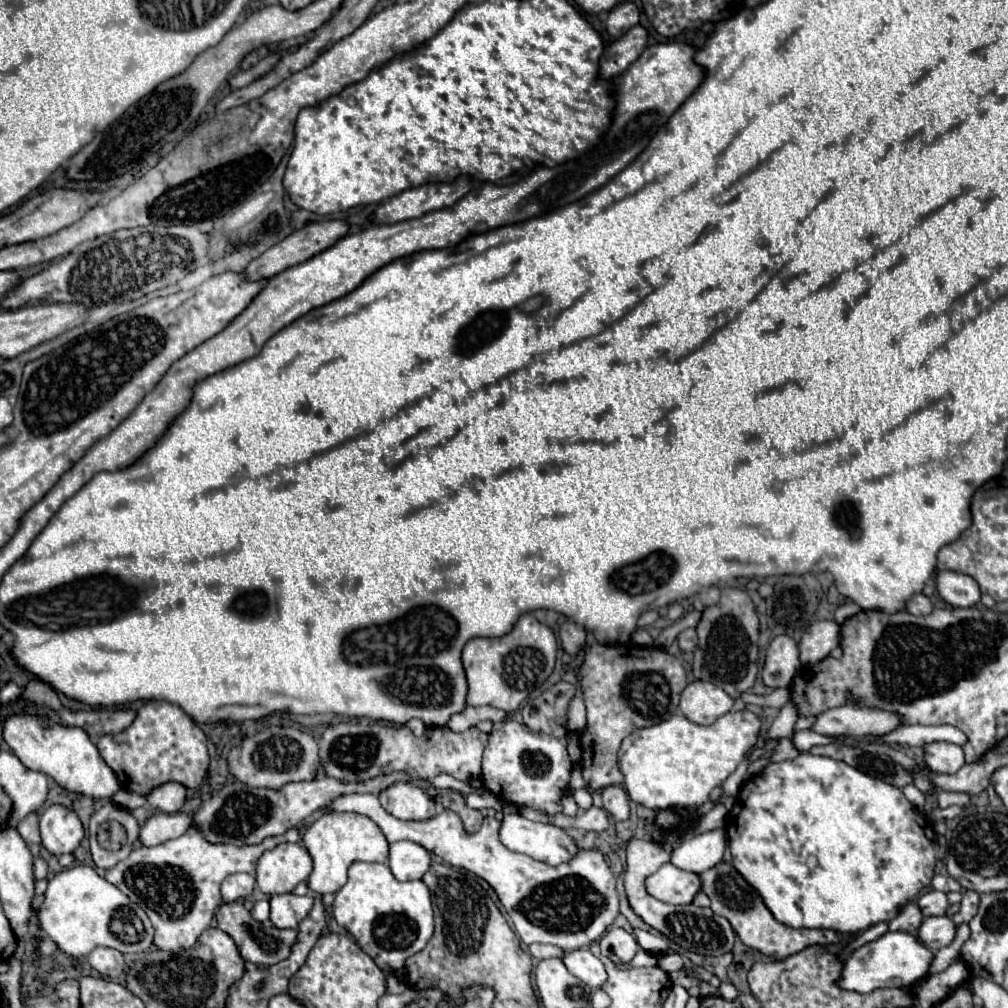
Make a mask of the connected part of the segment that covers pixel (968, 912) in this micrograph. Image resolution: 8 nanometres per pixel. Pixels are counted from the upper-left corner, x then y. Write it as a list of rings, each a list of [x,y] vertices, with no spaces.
[[[965,891],[963,893],[963,901],[961,901],[961,909],[959,909],[957,915],[953,915],[953,921],[957,925],[961,925],[963,921],[969,923],[975,917],[975,913],[977,913],[979,899],[981,899],[981,895],[977,891]]]

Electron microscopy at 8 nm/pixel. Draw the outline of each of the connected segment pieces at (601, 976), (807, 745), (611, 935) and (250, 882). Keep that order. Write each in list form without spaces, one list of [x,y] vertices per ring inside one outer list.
[[[587,947],[567,953],[563,963],[575,977],[579,977],[589,987],[597,989],[607,981],[607,973],[605,973],[603,963]]]
[[[807,729],[807,731],[797,731],[797,733],[793,735],[795,747],[797,747],[799,751],[803,751],[803,753],[807,753],[813,745],[827,745],[827,743],[833,743],[833,741],[835,741],[833,737],[819,735],[819,733],[811,731],[811,729]]]
[[[611,927],[605,933],[605,937],[601,937],[599,945],[601,945],[601,955],[609,957],[613,963],[629,963],[639,949],[635,937],[617,927]]]
[[[233,873],[221,885],[221,895],[225,903],[251,897],[255,889],[255,877],[249,873]]]

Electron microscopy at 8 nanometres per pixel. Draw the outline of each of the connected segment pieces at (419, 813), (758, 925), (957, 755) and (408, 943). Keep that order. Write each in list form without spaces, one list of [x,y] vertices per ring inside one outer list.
[[[397,781],[379,793],[379,801],[387,813],[397,819],[421,821],[425,817],[437,815],[437,805],[413,783]]]
[[[719,863],[711,869],[707,869],[705,873],[699,875],[703,881],[703,891],[707,893],[707,897],[711,899],[711,909],[713,913],[725,917],[735,933],[739,935],[739,939],[751,947],[761,951],[767,957],[773,959],[785,959],[789,955],[795,955],[799,951],[803,951],[805,947],[811,945],[835,945],[839,943],[839,937],[835,931],[829,929],[793,929],[787,927],[783,923],[779,923],[773,913],[765,907],[761,895],[743,879],[743,875],[731,865],[731,863]]]
[[[933,743],[925,745],[925,763],[933,773],[953,775],[965,765],[965,753],[959,745]]]
[[[357,861],[349,867],[347,883],[335,893],[333,917],[391,975],[399,973],[409,957],[423,951],[433,935],[433,905],[427,885],[423,881],[397,881],[385,863]]]

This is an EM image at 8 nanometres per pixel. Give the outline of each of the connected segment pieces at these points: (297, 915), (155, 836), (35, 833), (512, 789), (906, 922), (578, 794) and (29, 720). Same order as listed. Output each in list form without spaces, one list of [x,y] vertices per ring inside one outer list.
[[[295,893],[287,895],[271,895],[271,923],[279,929],[297,929],[297,925],[307,917],[313,897],[299,897]]]
[[[159,813],[147,819],[147,823],[141,827],[139,833],[139,841],[145,847],[155,847],[159,843],[165,843],[169,839],[181,837],[191,825],[189,825],[189,817],[191,815],[167,815],[167,813]]]
[[[31,813],[29,817],[25,817],[25,821],[21,821],[21,825],[17,827],[19,835],[25,839],[25,843],[41,843],[41,837],[39,837],[39,825],[37,825],[39,817],[37,813]]]
[[[513,719],[495,723],[489,733],[489,745],[483,753],[483,785],[503,803],[531,807],[547,815],[561,813],[561,799],[569,791],[571,759],[561,739],[545,733],[533,733],[527,725]]]
[[[911,901],[893,921],[889,921],[889,931],[907,931],[917,935],[917,929],[921,927],[921,923],[923,923],[923,913],[919,905]]]
[[[577,789],[577,791],[573,791],[573,799],[579,805],[579,809],[589,809],[593,805],[589,789]]]
[[[13,715],[5,719],[3,737],[25,767],[53,777],[63,789],[71,793],[91,799],[111,799],[119,791],[115,773],[109,769],[109,765],[105,765],[97,747],[83,729],[65,729],[59,723],[51,723],[35,715]]]

